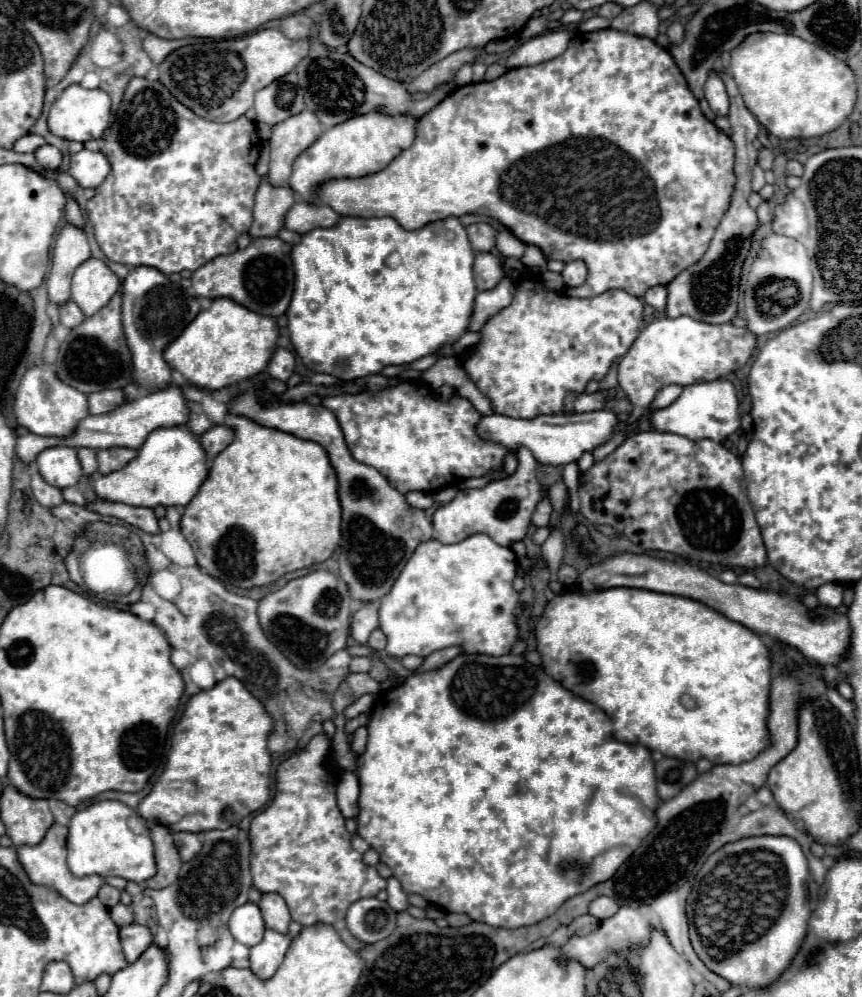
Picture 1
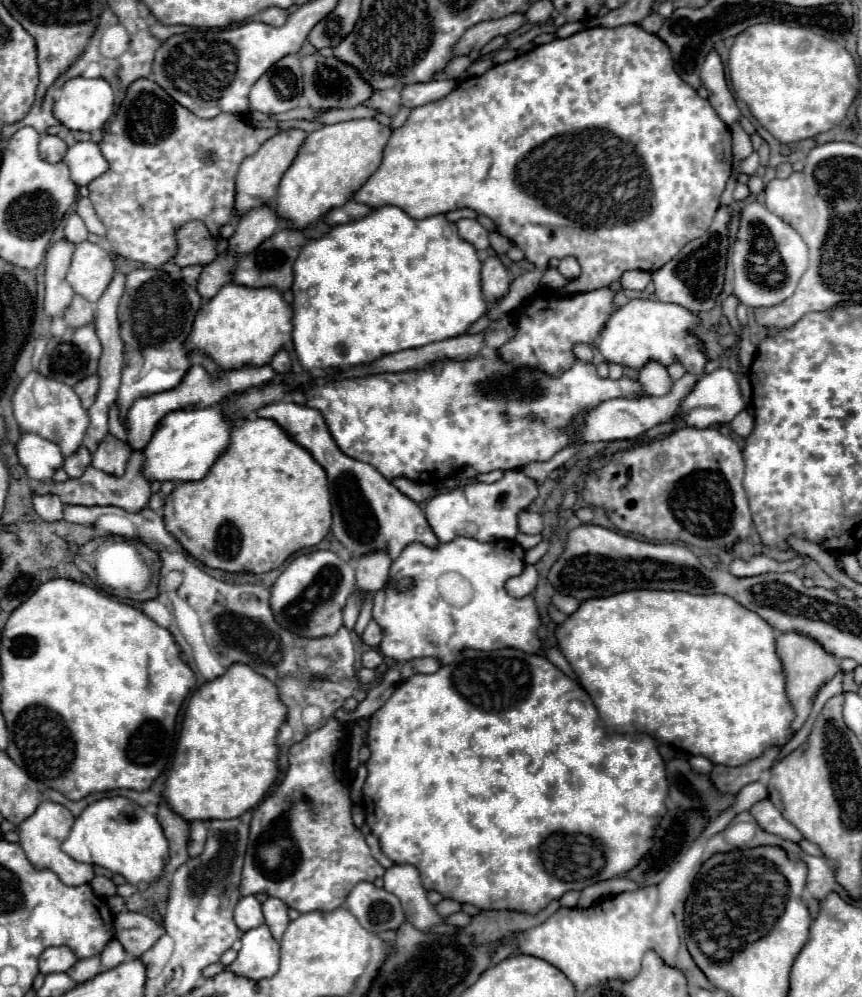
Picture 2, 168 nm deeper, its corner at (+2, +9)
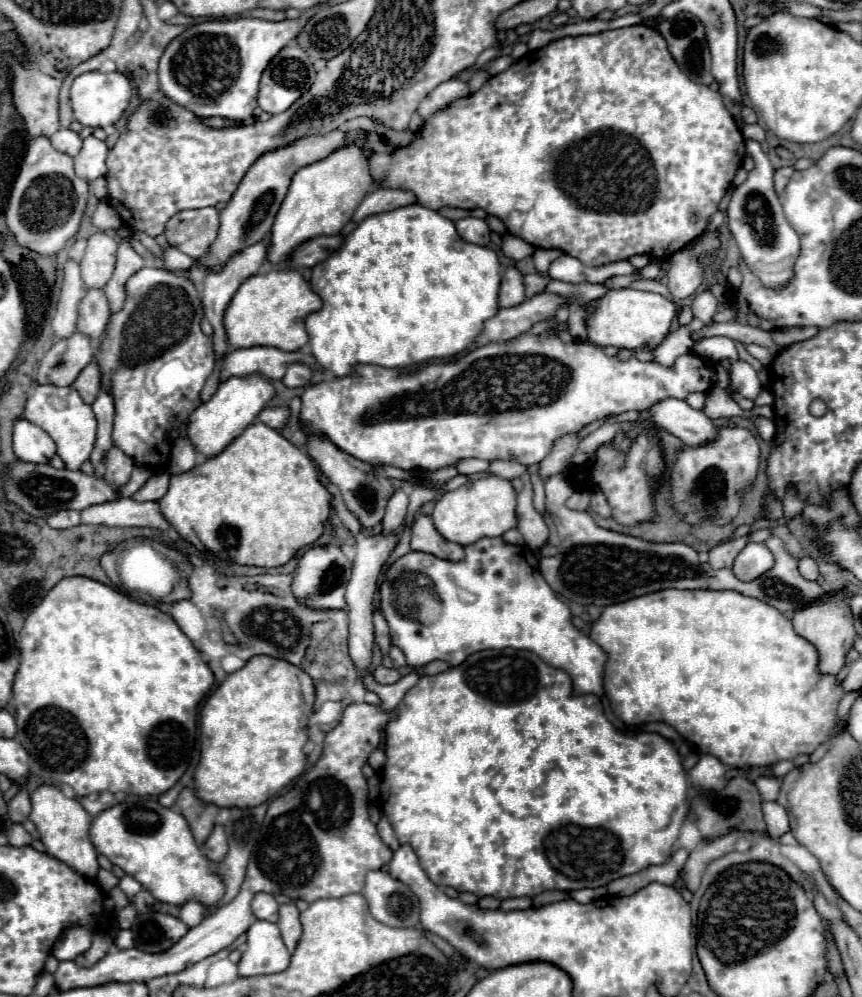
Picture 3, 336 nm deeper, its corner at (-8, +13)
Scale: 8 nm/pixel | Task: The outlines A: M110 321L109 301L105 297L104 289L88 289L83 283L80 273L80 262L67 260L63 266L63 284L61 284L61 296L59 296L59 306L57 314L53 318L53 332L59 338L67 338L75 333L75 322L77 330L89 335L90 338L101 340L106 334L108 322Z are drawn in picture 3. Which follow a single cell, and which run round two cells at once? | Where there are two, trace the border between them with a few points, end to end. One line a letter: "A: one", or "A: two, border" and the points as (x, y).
A: two, border (88, 289), (78, 304), (77, 321)

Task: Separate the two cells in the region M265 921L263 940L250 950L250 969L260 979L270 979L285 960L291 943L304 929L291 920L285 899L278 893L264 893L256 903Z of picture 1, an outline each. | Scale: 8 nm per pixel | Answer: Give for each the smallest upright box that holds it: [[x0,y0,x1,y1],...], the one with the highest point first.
[[256,893,291,933],[250,921,304,979]]

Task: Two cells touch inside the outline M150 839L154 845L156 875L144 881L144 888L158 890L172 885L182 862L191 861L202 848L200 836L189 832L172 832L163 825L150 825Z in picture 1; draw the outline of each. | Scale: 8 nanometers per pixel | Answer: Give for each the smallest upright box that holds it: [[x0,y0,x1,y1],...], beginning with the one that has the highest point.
[[144,825,182,890],[172,832,202,862]]

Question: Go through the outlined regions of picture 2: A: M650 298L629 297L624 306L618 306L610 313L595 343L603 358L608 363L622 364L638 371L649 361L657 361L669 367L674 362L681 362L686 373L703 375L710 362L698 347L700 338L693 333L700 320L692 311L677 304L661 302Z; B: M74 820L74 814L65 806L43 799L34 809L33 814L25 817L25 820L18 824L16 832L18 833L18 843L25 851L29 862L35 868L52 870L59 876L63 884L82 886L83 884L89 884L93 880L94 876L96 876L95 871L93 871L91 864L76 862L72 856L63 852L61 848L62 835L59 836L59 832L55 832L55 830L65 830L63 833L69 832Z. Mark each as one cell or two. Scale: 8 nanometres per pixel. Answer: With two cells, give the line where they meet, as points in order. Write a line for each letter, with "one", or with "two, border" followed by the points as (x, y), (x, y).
A: one
B: one

